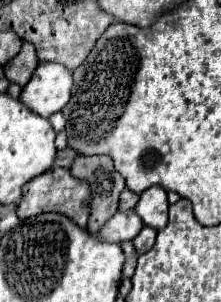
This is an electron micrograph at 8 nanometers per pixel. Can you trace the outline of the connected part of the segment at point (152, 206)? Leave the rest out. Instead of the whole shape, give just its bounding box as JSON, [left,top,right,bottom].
[134,185,168,231]

